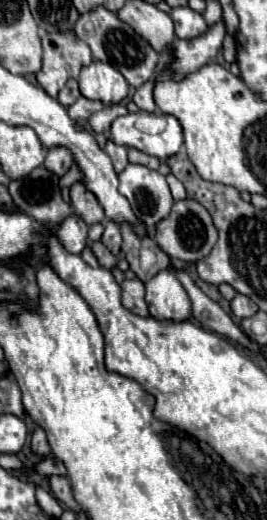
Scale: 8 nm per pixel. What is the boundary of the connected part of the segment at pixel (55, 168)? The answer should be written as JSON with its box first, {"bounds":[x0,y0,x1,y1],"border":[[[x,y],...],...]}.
{"bounds":[43,147,73,177],"border":[[[53,147],[53,149],[49,149],[47,159],[45,159],[43,165],[45,165],[51,173],[63,177],[63,175],[69,171],[69,167],[73,165],[73,155],[71,155],[71,151],[69,151],[67,147]]]}

